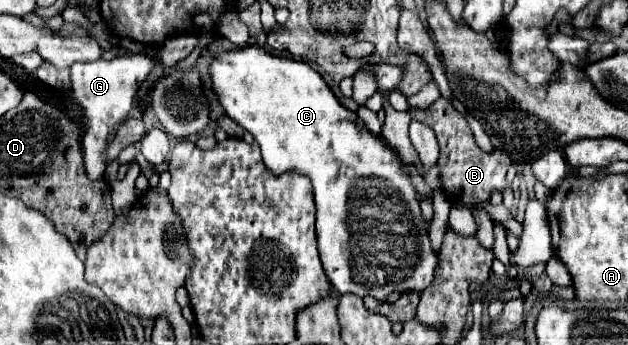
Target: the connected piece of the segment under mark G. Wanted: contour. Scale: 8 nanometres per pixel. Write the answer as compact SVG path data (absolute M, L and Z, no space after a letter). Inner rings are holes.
M127 55L115 59L99 59L97 63L75 63L71 67L71 91L75 101L83 107L87 131L83 135L83 151L85 151L85 171L89 171L91 179L99 179L105 173L105 151L109 145L109 135L127 119L133 109L133 99L137 95L139 85L145 81L149 71L153 69L155 59L149 55Z

